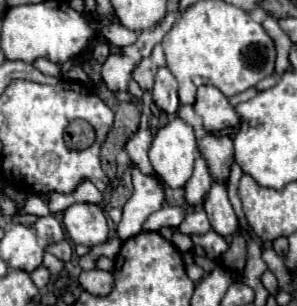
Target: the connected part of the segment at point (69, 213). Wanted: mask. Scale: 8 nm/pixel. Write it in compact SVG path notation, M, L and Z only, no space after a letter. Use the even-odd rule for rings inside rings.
M74 203L64 211L62 223L76 245L94 247L108 239L106 213L98 205Z

